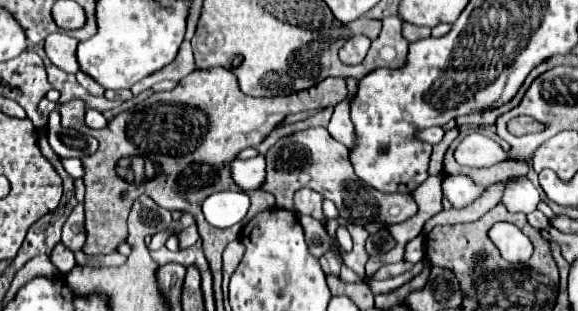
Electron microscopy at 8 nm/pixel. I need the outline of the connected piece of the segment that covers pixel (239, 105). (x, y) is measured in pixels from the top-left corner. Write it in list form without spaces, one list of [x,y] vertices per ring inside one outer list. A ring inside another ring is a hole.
[[[211,67],[211,69],[197,69],[193,73],[189,73],[187,77],[183,77],[175,89],[171,91],[163,91],[163,93],[153,93],[151,97],[147,97],[145,101],[141,101],[139,105],[135,105],[133,109],[127,109],[123,113],[119,113],[117,117],[113,117],[107,127],[103,129],[89,129],[85,123],[77,123],[77,131],[81,133],[89,133],[99,141],[99,149],[97,153],[89,155],[89,157],[81,157],[83,169],[85,169],[85,245],[83,245],[83,253],[85,255],[105,255],[105,253],[113,253],[117,249],[119,243],[125,241],[127,231],[125,231],[125,219],[129,213],[129,207],[133,205],[133,201],[139,195],[149,195],[159,207],[165,207],[169,211],[187,211],[195,217],[197,221],[197,229],[203,241],[203,251],[205,257],[209,261],[209,267],[217,269],[221,267],[221,253],[227,247],[229,241],[237,239],[245,221],[237,223],[229,229],[217,229],[211,227],[201,211],[201,203],[207,195],[211,195],[213,191],[219,189],[235,189],[235,183],[229,177],[229,165],[237,153],[245,147],[253,147],[259,141],[265,139],[265,135],[277,125],[281,123],[289,113],[299,113],[299,111],[315,111],[315,109],[325,109],[325,107],[335,107],[337,103],[341,103],[347,95],[345,89],[345,81],[339,77],[327,77],[325,81],[319,81],[317,85],[293,93],[293,95],[285,95],[285,97],[249,97],[243,95],[237,89],[237,79],[231,71],[223,69],[223,67]],[[133,157],[141,157],[149,163],[153,163],[155,167],[155,175],[151,179],[143,177],[143,181],[139,183],[129,183],[125,181],[119,173],[117,173],[117,163],[119,159],[133,159]]]

